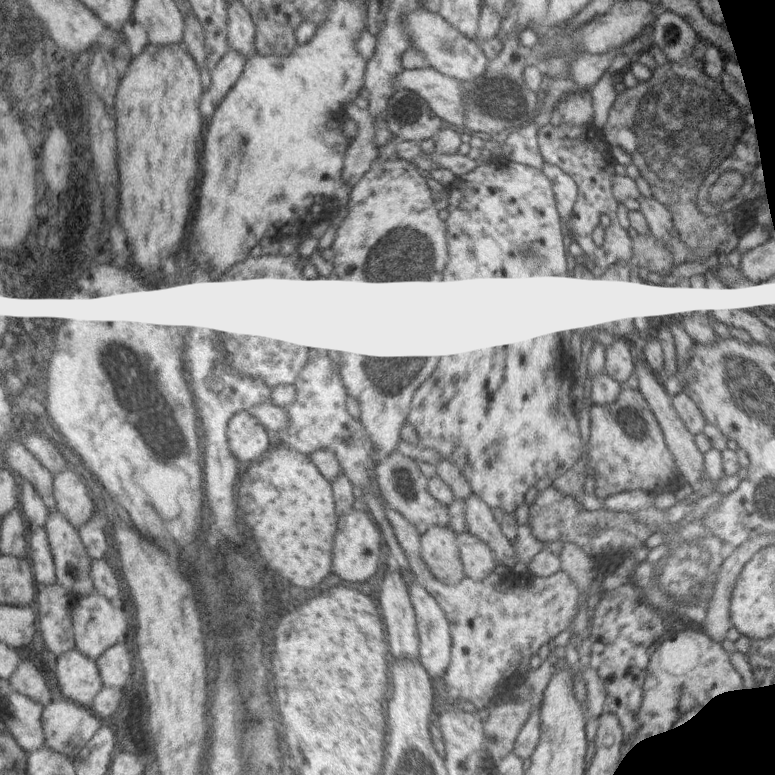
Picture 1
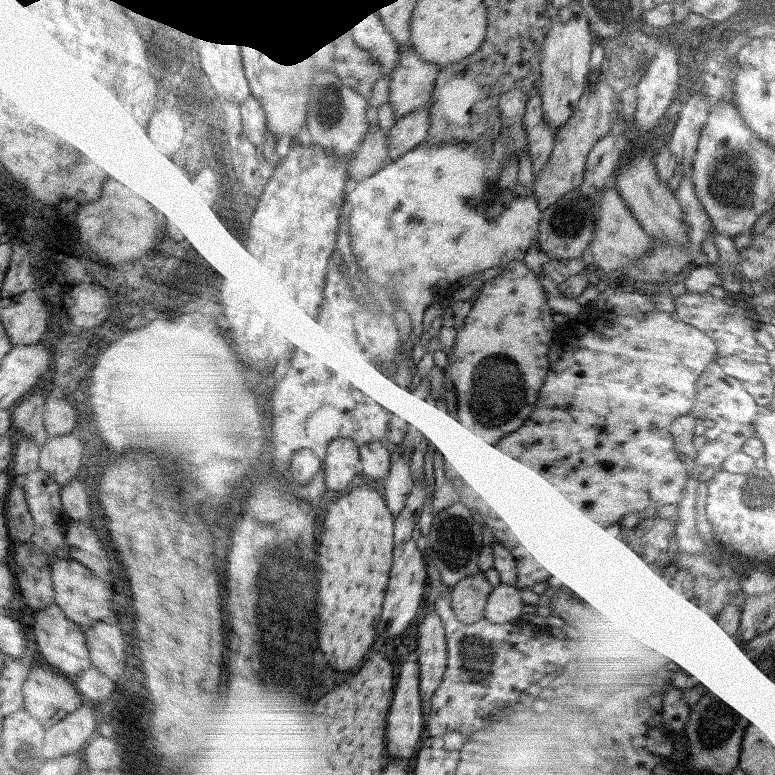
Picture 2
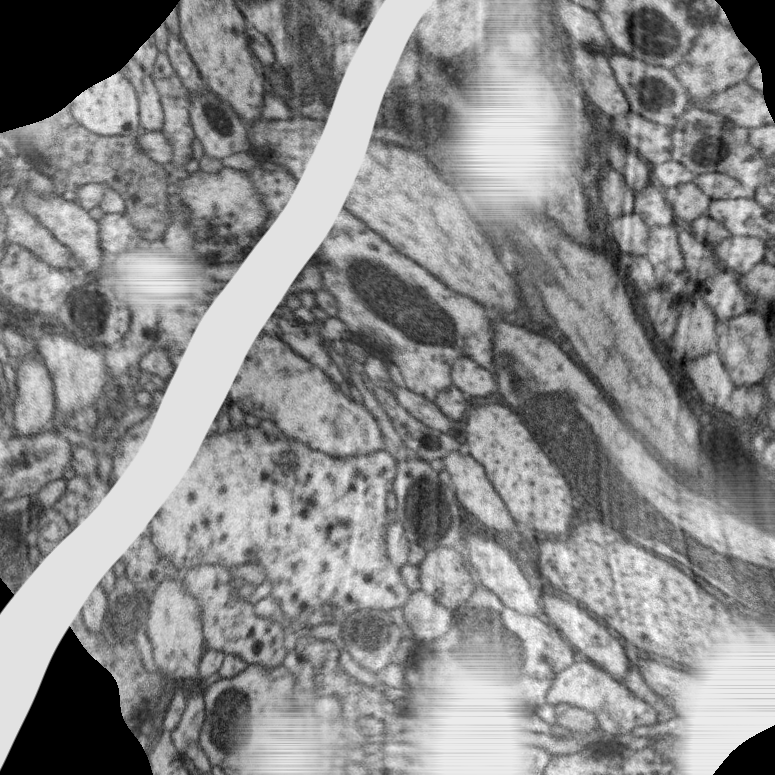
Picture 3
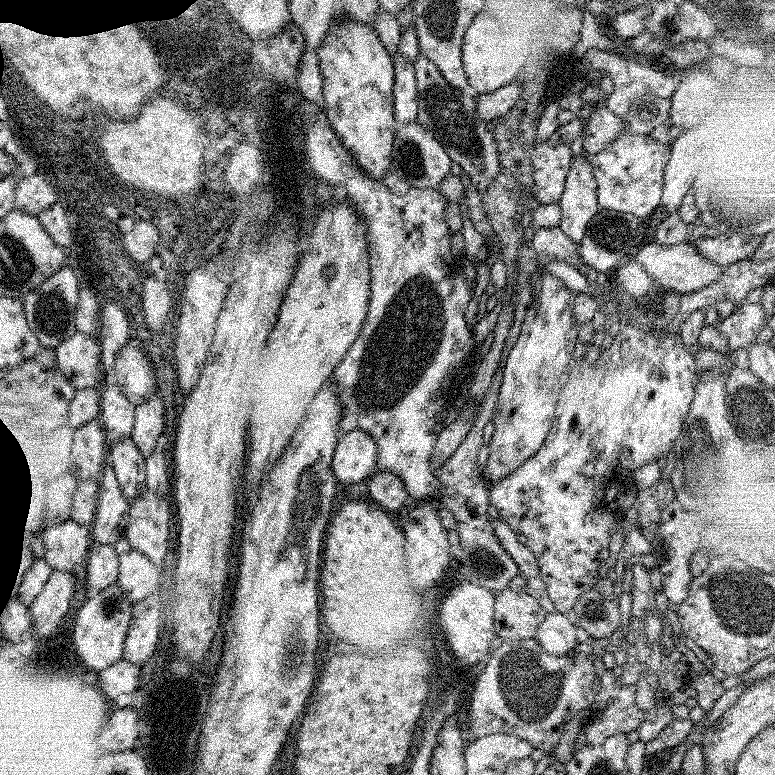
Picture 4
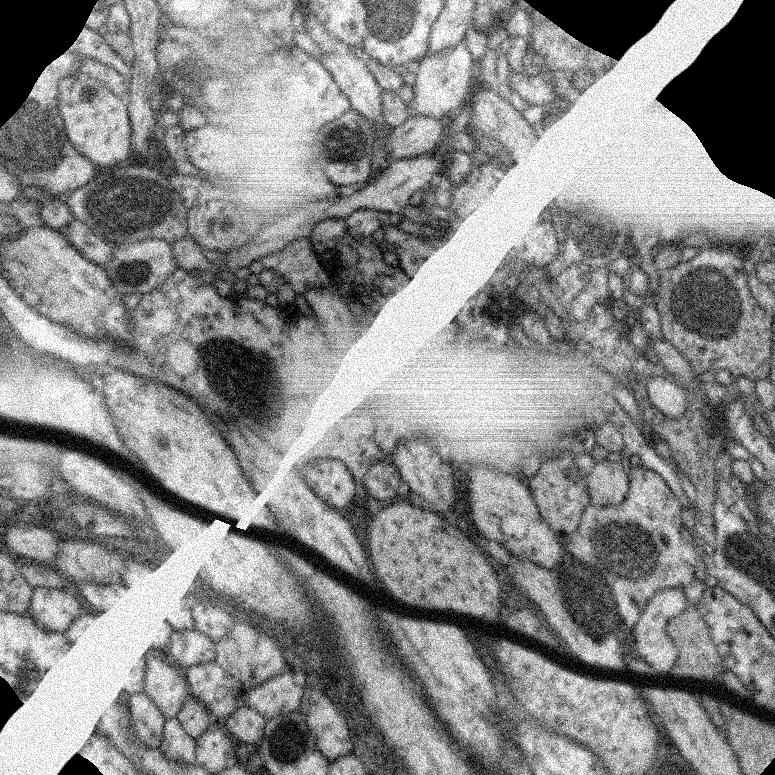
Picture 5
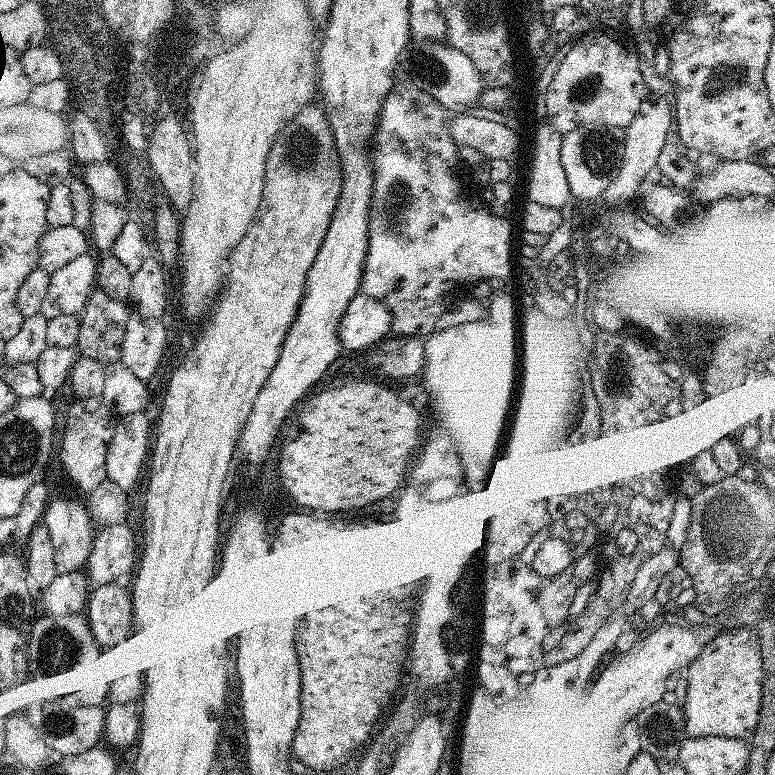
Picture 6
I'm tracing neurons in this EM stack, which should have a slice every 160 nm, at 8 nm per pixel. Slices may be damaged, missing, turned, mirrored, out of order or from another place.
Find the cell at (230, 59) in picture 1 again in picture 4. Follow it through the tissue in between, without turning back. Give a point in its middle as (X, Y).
(492, 106)

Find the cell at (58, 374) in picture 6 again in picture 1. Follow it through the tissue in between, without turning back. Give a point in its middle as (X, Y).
(8, 580)

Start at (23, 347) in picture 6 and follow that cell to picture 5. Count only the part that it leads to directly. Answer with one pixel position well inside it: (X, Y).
(175, 741)

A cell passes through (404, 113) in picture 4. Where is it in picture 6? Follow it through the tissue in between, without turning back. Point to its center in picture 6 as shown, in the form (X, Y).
(430, 24)

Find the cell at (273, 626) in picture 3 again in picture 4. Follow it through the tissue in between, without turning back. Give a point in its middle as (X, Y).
(680, 533)

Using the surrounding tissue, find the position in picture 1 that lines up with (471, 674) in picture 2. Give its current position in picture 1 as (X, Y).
(479, 636)

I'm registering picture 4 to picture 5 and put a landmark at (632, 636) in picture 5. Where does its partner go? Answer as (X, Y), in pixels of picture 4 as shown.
(482, 740)

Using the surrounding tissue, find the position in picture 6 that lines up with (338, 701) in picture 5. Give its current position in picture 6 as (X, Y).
(144, 455)

